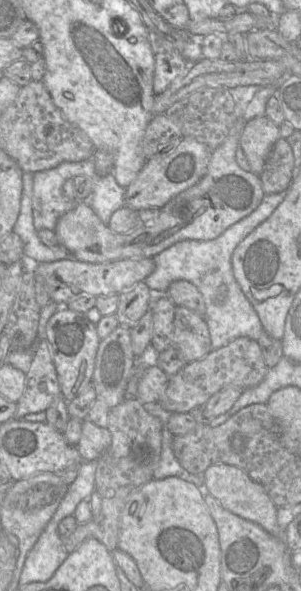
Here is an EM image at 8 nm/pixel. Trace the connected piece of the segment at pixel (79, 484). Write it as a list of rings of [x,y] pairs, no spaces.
[[[97,460],[83,461],[80,464],[75,481],[68,486],[65,497],[54,513],[56,516],[48,527],[49,532],[55,531],[55,527],[58,528],[58,524],[63,518],[73,515],[79,502],[89,500],[91,494],[95,491],[96,468]]]

